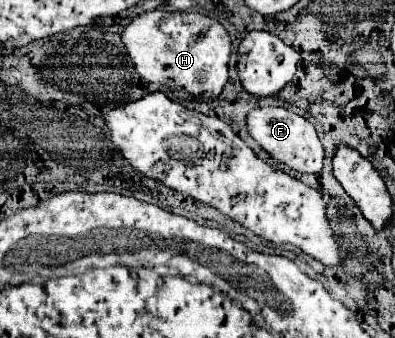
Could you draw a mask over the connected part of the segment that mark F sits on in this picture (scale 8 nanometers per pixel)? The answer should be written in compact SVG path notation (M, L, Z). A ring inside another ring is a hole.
M256 107L248 115L248 131L256 139L256 143L268 151L278 161L286 163L290 169L300 173L318 173L324 167L324 147L316 135L314 125L284 107Z

